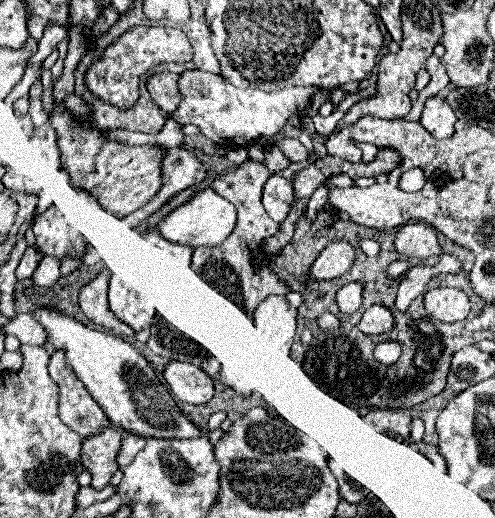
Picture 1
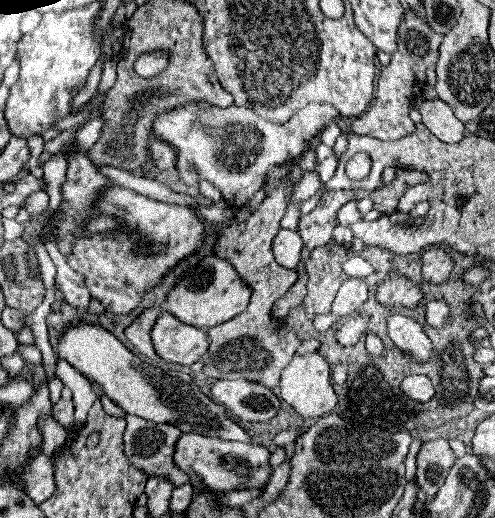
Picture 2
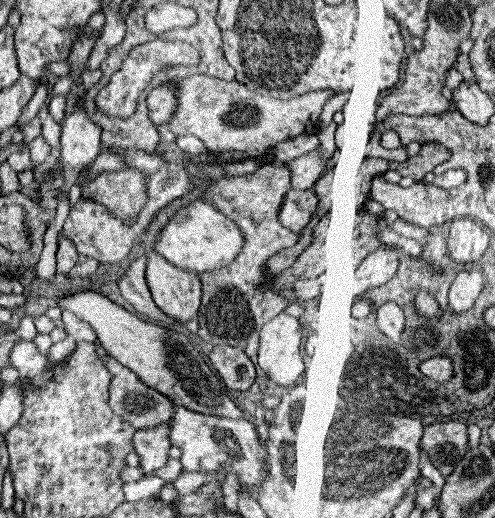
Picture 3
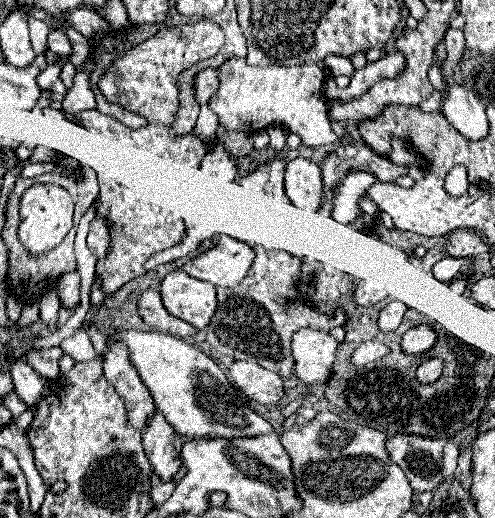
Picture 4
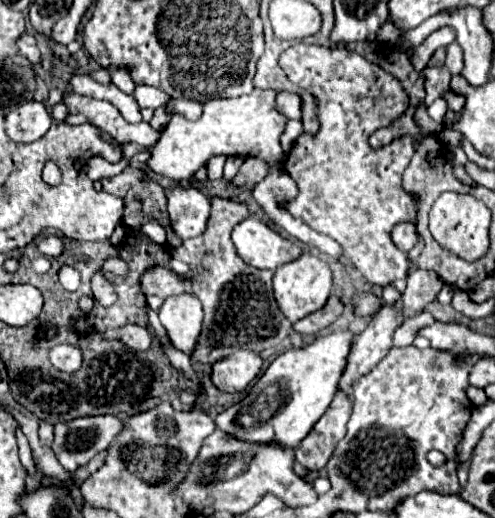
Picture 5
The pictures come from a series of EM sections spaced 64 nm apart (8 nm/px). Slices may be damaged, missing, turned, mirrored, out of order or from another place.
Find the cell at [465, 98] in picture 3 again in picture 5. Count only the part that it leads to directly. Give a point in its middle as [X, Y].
[31, 121]

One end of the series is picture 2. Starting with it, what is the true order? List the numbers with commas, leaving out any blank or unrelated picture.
2, 3, 1, 4, 5

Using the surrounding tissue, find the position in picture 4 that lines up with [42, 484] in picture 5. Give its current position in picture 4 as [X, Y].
[450, 506]

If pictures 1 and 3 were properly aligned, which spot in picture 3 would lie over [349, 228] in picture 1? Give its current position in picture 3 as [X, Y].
[397, 234]

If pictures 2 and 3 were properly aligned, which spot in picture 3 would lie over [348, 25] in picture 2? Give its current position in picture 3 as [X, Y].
[348, 12]

